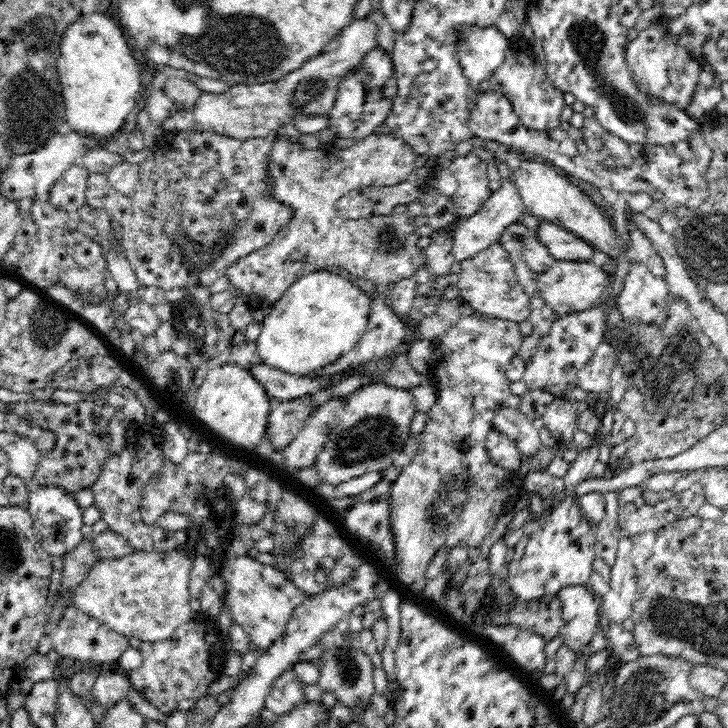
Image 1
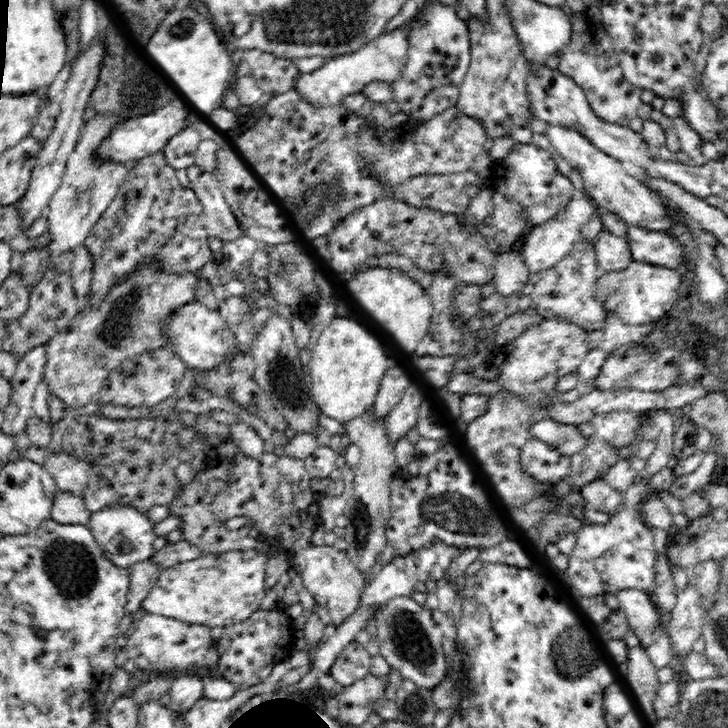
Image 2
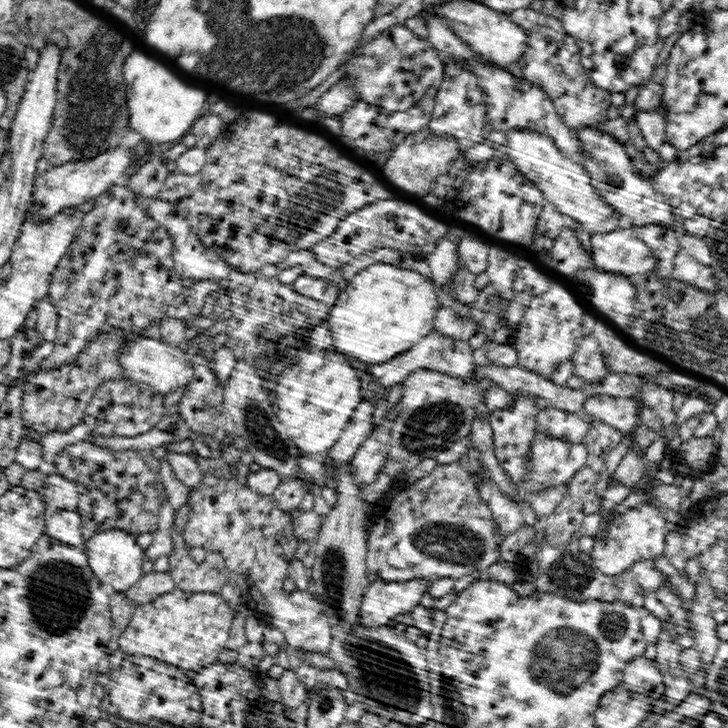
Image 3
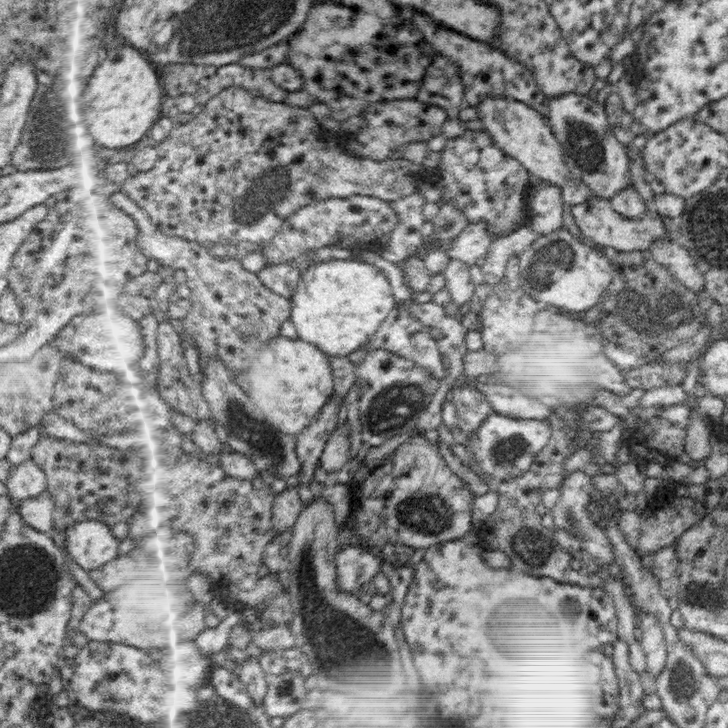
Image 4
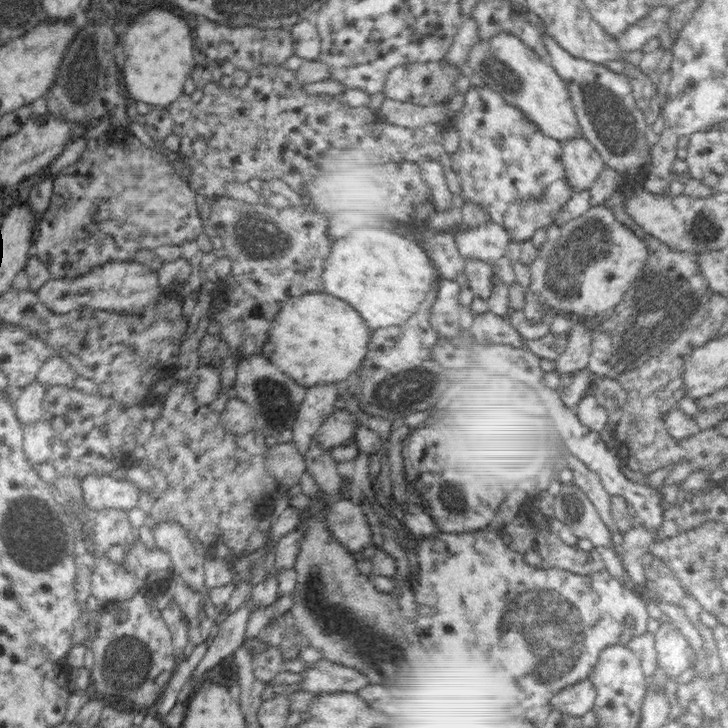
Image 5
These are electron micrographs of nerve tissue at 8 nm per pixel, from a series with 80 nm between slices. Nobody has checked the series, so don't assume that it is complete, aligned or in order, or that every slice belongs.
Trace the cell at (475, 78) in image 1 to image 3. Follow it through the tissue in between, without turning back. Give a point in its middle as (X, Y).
(497, 40)

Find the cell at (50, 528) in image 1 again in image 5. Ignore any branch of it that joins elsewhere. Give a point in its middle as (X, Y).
(99, 493)

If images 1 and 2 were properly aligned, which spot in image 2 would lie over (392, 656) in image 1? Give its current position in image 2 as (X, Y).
(458, 633)

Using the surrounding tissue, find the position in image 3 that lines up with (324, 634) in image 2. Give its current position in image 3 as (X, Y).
(298, 682)

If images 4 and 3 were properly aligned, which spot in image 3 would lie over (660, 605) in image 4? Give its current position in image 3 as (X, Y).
(708, 610)

